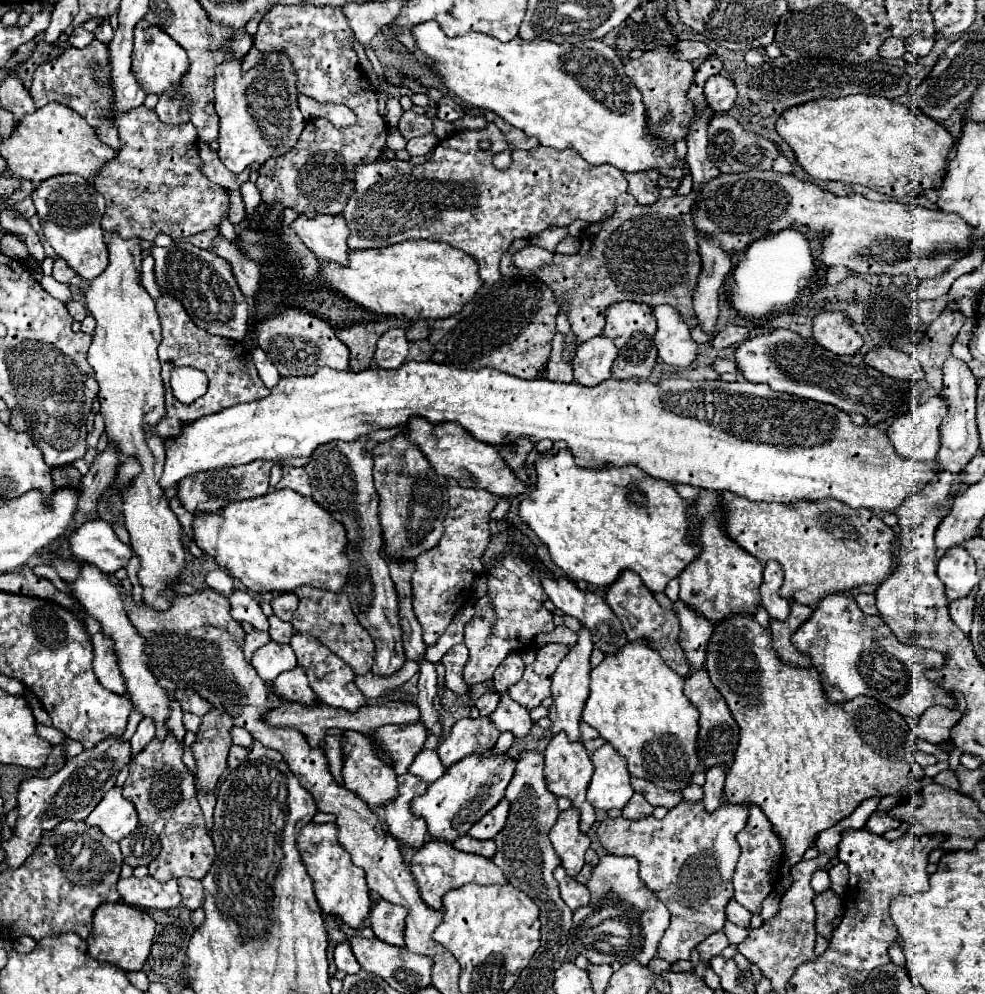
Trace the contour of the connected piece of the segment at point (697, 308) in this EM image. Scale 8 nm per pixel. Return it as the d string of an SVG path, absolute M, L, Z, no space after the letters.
M698 234L700 258L702 258L702 274L698 276L698 284L694 290L694 312L698 316L700 328L706 334L714 332L718 320L718 290L724 278L730 274L732 260L718 242L710 242L710 238L702 238Z

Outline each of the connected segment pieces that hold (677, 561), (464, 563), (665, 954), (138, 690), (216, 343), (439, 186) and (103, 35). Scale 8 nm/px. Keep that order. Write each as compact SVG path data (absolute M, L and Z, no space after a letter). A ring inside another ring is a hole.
M564 448L554 456L540 454L534 470L536 488L520 502L520 518L548 546L552 562L562 568L568 578L608 586L622 570L634 570L648 590L662 592L668 580L676 578L698 556L698 548L686 540L686 502L668 482L642 474L638 466L596 466L584 470L574 462L570 450Z
M448 478L450 508L444 520L444 536L436 548L424 552L416 560L416 572L412 576L412 604L414 614L424 630L424 642L428 646L444 634L454 614L470 600L470 586L484 572L482 554L490 540L488 516L498 504L498 498L486 490L462 488L454 478Z
M684 800L678 806L674 806L662 820L654 816L642 820L626 820L620 816L616 820L606 818L598 826L598 840L606 848L606 852L614 856L634 856L640 864L642 882L646 884L648 890L654 890L658 900L670 910L670 926L658 946L658 956L668 960L670 964L678 960L688 960L694 946L698 946L710 934L722 930L726 922L724 906L734 894L734 890L730 890L730 878L741 854L736 834L746 826L746 814L750 814L746 804L722 802L714 812L708 812L702 806L702 800L698 802Z
M86 564L82 568L80 576L82 578L78 578L74 584L68 584L68 588L78 598L78 602L86 608L86 612L92 614L102 624L102 632L116 642L118 660L120 660L120 668L122 668L122 674L124 674L124 680L126 680L128 696L130 696L132 704L138 708L138 712L142 716L154 718L154 722L156 722L156 738L162 740L168 734L164 722L166 722L166 718L170 714L170 710L168 710L170 700L168 700L168 692L162 690L156 684L152 672L148 670L146 654L144 654L144 638L138 638L136 628L130 624L128 616L126 616L126 610L122 606L122 600L120 600L120 592L116 590L116 586L108 578L102 576L102 572L96 566Z
M162 296L156 302L156 310L160 314L160 324L162 324L162 344L158 346L158 356L162 362L162 378L164 378L164 388L166 388L166 396L164 396L166 398L166 416L156 426L152 426L152 430L150 430L152 434L156 434L160 438L176 436L176 434L180 434L180 428L186 422L220 412L234 404L254 402L254 400L260 400L270 394L270 390L262 384L262 380L256 372L250 352L240 342L212 336L206 330L198 328L190 320L190 316L182 308L182 304L170 296ZM178 366L192 366L192 368L202 370L208 376L208 382L210 382L208 392L204 396L200 396L198 400L194 400L192 404L178 402L170 390L170 372L172 372L172 368L178 368Z
M488 124L484 130L458 130L440 140L432 156L424 164L412 164L402 160L376 160L356 166L354 194L350 196L344 218L350 228L348 246L356 248L382 248L398 244L410 238L450 242L458 250L470 254L480 266L482 288L492 288L500 282L500 258L508 246L518 238L532 238L550 226L568 226L576 218L584 222L598 222L614 214L616 198L626 192L626 178L610 164L590 166L574 150L550 150L538 146L534 150L512 150L512 166L508 170L496 170L492 156L510 150L504 134L496 124ZM488 140L490 150L482 150L480 142Z
M104 18L100 24L98 24L98 28L94 30L94 34L96 34L96 38L100 40L100 42L110 42L110 38L112 38L112 34L114 34L114 30L112 30L112 26L110 26L110 22L108 22L108 18Z

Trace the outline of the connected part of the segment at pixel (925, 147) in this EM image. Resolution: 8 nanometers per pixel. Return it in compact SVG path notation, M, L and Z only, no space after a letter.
M866 94L820 98L794 106L782 112L776 130L814 180L862 184L894 198L938 188L948 166L948 152L956 142L930 116L906 104Z

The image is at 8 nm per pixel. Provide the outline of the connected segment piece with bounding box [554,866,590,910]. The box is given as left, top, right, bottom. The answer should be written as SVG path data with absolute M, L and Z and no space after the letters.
M558 866L558 868L554 870L554 878L556 878L556 882L560 884L562 900L564 900L572 910L576 910L576 908L580 908L580 906L586 906L586 904L590 902L590 890L588 890L584 884L576 882L574 878L570 878L570 876L564 872L562 866Z

